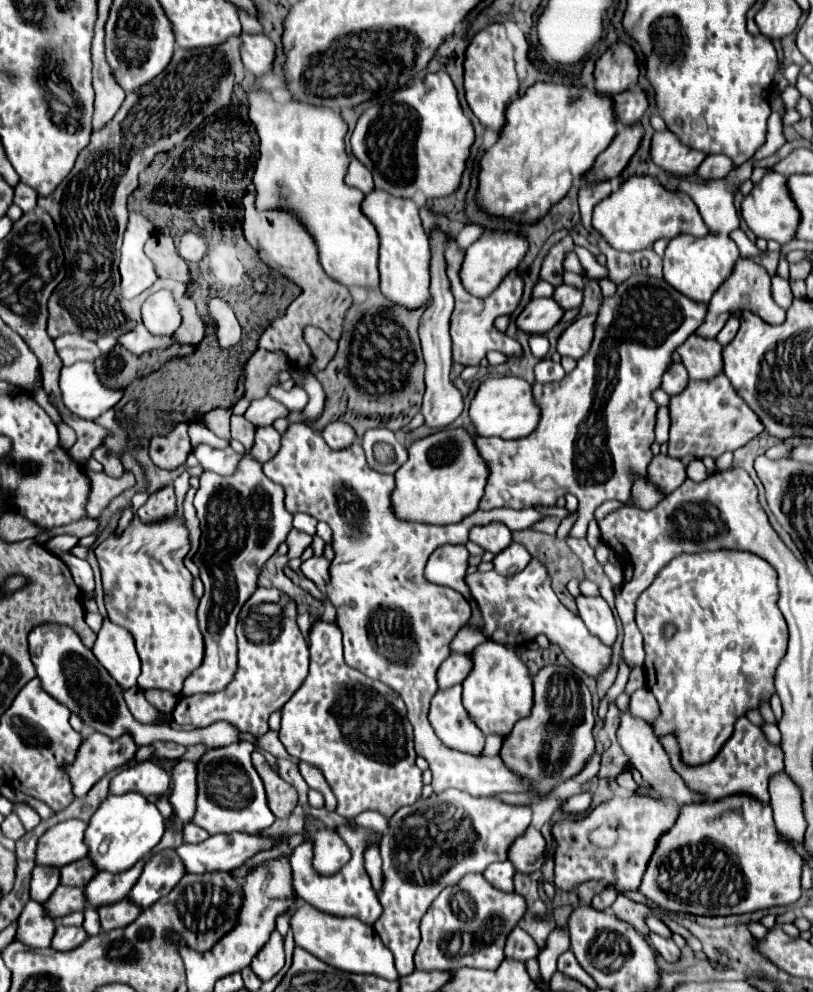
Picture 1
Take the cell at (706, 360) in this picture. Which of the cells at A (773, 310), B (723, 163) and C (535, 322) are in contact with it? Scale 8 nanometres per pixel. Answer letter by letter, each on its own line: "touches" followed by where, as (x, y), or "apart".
A: touches (703, 337)
B: apart
C: apart

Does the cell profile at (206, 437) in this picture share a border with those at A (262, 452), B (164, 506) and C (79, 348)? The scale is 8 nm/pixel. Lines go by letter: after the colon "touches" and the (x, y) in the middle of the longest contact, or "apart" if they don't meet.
A: apart
B: apart
C: apart

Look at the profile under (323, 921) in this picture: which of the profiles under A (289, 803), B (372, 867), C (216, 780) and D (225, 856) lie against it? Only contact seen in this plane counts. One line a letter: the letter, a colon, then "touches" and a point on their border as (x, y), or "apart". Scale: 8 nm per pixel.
A: apart
B: apart
C: apart
D: apart

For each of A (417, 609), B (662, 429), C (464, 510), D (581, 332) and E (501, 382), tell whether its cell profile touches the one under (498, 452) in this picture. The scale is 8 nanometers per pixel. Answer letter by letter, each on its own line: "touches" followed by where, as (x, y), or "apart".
A: touches (504, 507)
B: touches (655, 423)
C: touches (487, 468)
D: touches (592, 338)
E: touches (528, 432)

